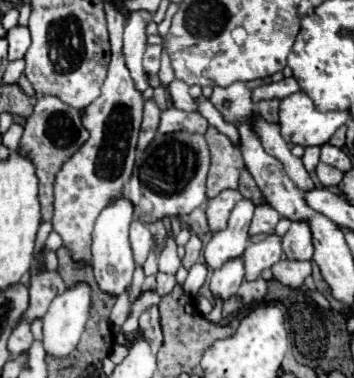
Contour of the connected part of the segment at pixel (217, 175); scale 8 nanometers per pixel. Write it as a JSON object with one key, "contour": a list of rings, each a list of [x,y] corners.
{"contour":[[[208,128],[204,134],[210,146],[212,166],[208,174],[208,198],[220,194],[226,188],[238,188],[238,176],[244,168],[242,152],[238,146],[234,146],[224,134],[216,132],[216,128]]]}

